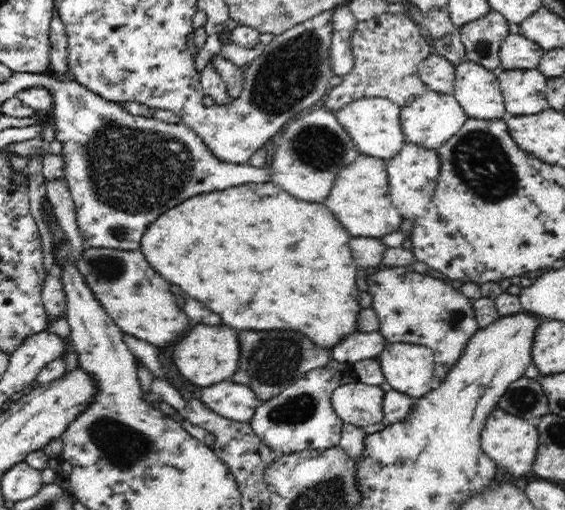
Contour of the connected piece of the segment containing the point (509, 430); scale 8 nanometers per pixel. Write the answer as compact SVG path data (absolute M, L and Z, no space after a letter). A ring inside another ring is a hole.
M495 409L487 418L481 432L480 447L501 469L510 473L512 478L525 477L532 473L532 467L539 453L539 430L521 417Z

